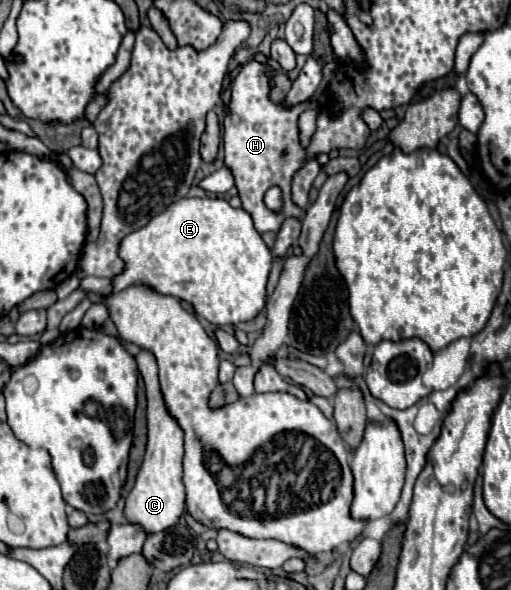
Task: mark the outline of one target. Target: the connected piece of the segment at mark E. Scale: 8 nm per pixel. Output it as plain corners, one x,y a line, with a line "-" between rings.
180,199
164,209
160,215
152,217
148,225
126,235
120,241
120,259
124,261
124,271
112,279
112,293
124,291
132,285
146,285
160,295
172,295
180,301
192,305
194,313
216,325
238,325
256,317
266,301
266,283
272,267
270,249
264,245
262,237
256,233
250,215
244,209
232,209
224,199

